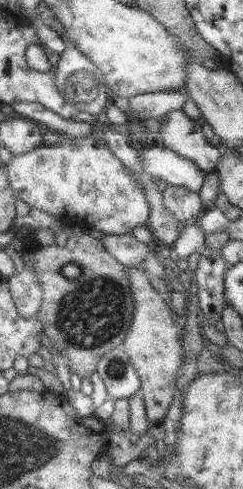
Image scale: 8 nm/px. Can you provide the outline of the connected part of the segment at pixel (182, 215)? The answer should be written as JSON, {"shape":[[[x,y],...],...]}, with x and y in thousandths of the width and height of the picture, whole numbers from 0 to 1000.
{"shape":[[[695,378],[671,393],[679,419],[695,431],[712,431],[712,444],[728,452],[794,454],[835,431],[835,415],[819,395],[765,382]]]}

